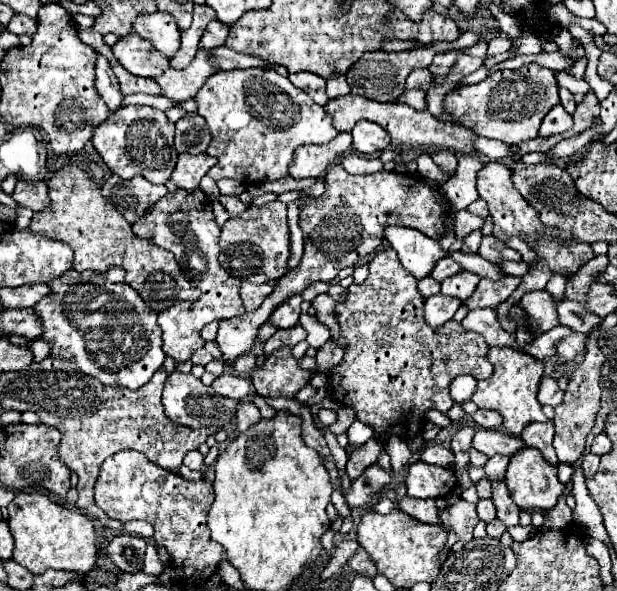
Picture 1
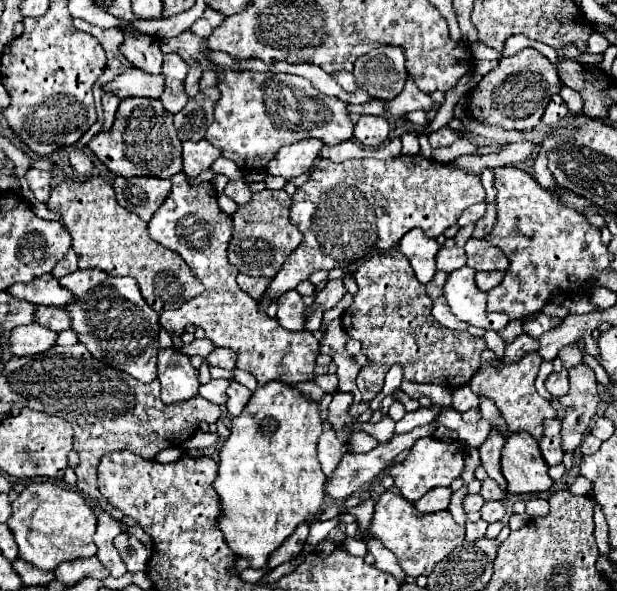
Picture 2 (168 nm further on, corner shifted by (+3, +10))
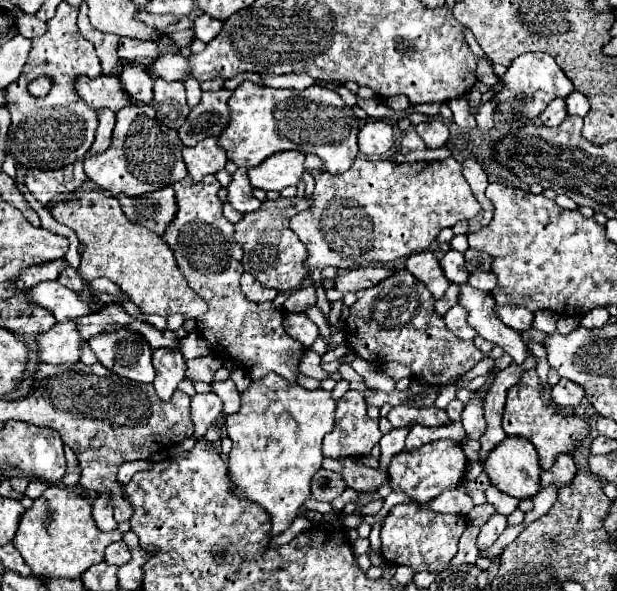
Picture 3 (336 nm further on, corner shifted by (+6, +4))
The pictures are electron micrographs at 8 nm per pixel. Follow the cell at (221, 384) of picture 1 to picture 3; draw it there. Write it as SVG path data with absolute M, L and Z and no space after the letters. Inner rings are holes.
M195 394L191 400L191 416L195 422L195 438L203 438L207 428L217 420L217 416L223 412L223 402L217 394Z

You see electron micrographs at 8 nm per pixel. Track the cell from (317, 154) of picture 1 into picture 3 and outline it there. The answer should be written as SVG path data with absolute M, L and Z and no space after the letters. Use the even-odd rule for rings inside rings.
M277 152L265 160L265 164L259 164L257 168L251 168L249 182L255 188L263 190L277 190L281 192L287 186L299 184L303 172L305 172L305 152Z

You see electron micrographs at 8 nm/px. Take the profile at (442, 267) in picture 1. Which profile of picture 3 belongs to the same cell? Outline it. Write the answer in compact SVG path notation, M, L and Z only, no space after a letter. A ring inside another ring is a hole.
M449 250L443 260L441 260L441 268L445 272L445 278L449 282L455 282L455 284L463 284L467 278L469 278L469 272L465 268L465 258L461 252L455 252L455 250Z

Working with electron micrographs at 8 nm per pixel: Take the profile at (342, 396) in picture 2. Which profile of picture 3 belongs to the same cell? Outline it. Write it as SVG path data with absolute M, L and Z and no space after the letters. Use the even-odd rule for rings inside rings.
M347 390L335 410L335 426L323 438L323 456L367 456L371 448L381 440L377 420L367 416L363 394Z

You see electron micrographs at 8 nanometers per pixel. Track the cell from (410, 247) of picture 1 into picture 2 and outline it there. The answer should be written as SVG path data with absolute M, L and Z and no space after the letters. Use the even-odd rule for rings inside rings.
M414 228L398 244L400 252L410 260L418 280L422 284L428 284L436 274L436 252L440 250L438 242L424 236L422 230Z

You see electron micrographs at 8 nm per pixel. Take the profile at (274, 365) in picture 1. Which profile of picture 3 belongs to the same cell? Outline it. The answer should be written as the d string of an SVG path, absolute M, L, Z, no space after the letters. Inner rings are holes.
M205 176L201 182L193 184L173 184L177 214L165 228L161 240L177 254L175 260L185 280L209 306L209 310L197 318L197 330L209 342L211 350L223 360L243 364L243 370L253 380L277 372L287 384L297 384L299 362L307 348L285 334L281 324L283 308L273 308L271 302L257 304L243 296L239 288L239 276L243 272L241 246L233 240L233 224L221 212L221 200L217 198L219 188L213 176Z

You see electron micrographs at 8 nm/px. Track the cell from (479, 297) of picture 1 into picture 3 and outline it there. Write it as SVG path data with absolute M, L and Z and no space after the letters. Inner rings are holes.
M473 272L467 282L477 290L491 292L495 288L495 284L497 284L497 276L493 276L493 272Z

